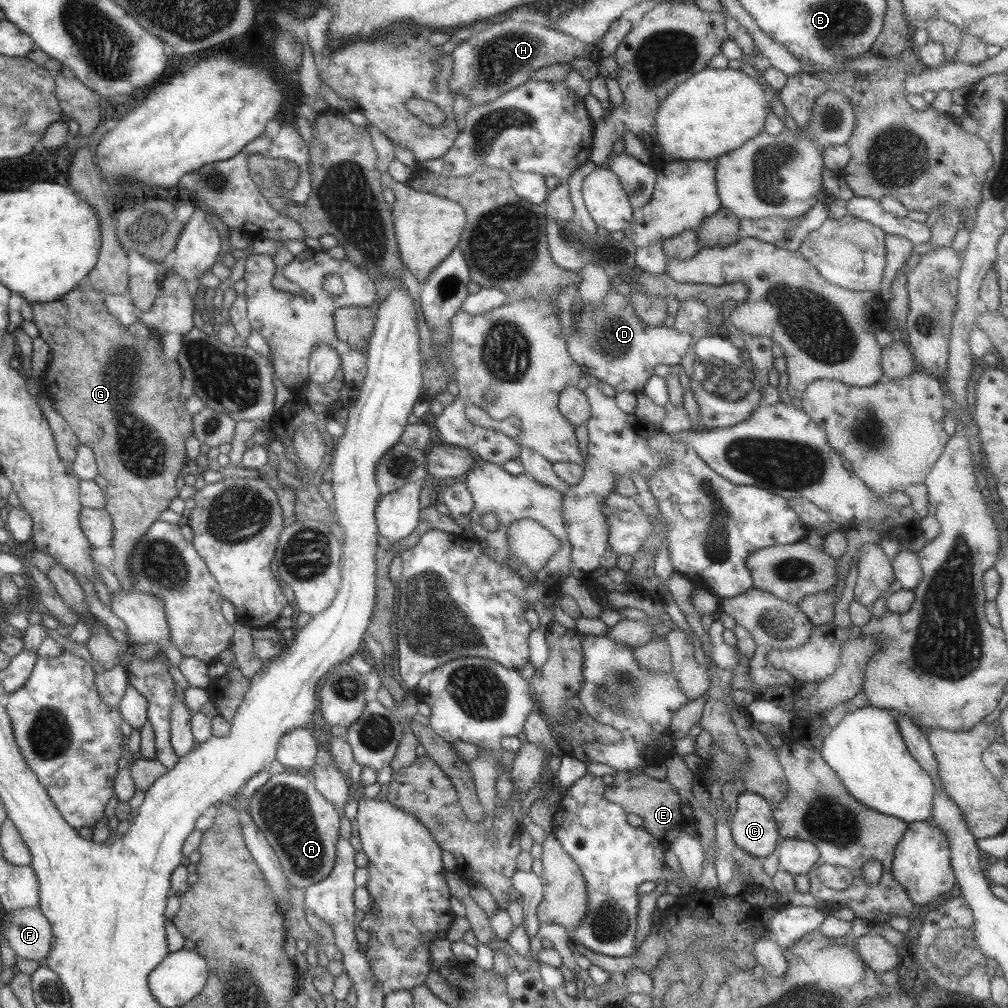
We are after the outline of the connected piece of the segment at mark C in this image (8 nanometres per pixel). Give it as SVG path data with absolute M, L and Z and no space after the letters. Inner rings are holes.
M753 792L737 796L729 826L734 844L749 856L763 859L773 853L779 834L770 803L761 796Z

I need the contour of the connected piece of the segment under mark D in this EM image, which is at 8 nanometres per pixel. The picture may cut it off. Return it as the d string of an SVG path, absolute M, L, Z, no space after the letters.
M611 288L607 290L601 307L591 308L591 305L583 303L580 316L571 320L571 330L565 341L567 354L583 372L609 384L615 393L627 391L639 396L655 366L679 365L692 345L689 333L644 324L635 315L625 291Z

